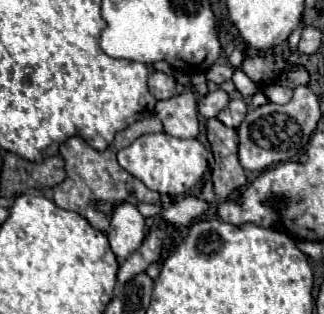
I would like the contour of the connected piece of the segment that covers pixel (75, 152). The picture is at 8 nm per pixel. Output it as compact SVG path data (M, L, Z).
M137 120L135 124L131 124L129 128L121 130L113 144L105 150L105 152L99 152L99 150L93 150L85 140L81 140L79 136L71 136L69 140L65 140L61 146L59 146L59 152L65 160L65 172L67 172L67 178L57 184L53 188L53 202L61 208L67 208L67 210L73 210L73 212L79 212L81 216L85 216L93 228L105 232L109 228L109 218L105 218L101 212L97 212L93 208L93 202L95 200L109 200L109 202L131 202L131 204L137 204L137 202L151 202L151 204L157 204L159 202L159 194L149 190L141 180L137 180L135 176L131 176L127 170L123 170L117 162L117 152L129 144L133 144L133 140L137 140L137 136L143 136L143 134L153 134L153 132L163 132L163 124L161 120Z

